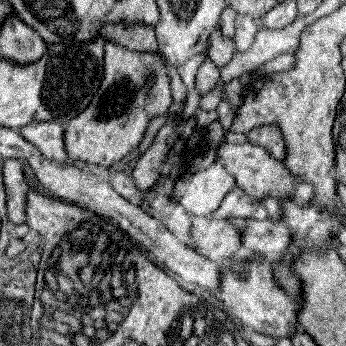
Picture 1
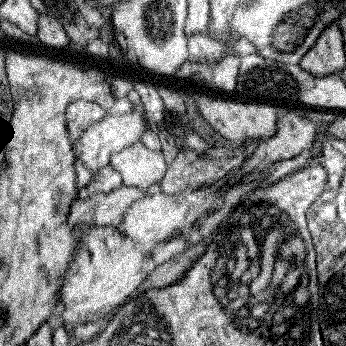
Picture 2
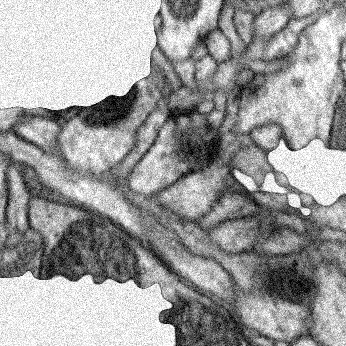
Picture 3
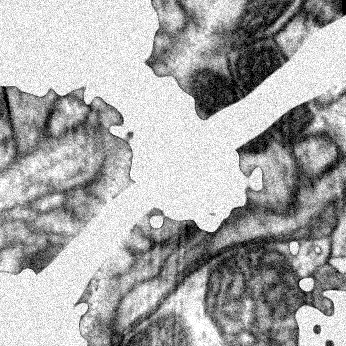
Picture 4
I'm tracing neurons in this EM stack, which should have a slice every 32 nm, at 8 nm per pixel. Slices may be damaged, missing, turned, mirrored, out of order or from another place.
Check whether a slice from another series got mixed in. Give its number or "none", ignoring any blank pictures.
none

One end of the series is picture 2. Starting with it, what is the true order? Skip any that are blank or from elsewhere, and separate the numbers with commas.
2, 1, 3, 4

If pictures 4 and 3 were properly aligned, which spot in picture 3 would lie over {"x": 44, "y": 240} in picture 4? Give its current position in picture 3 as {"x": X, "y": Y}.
{"x": 298, "y": 262}

